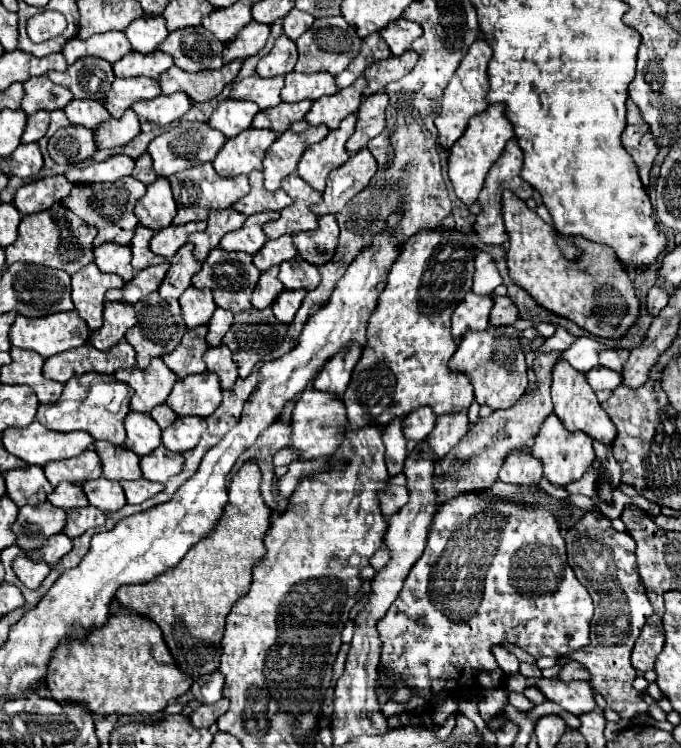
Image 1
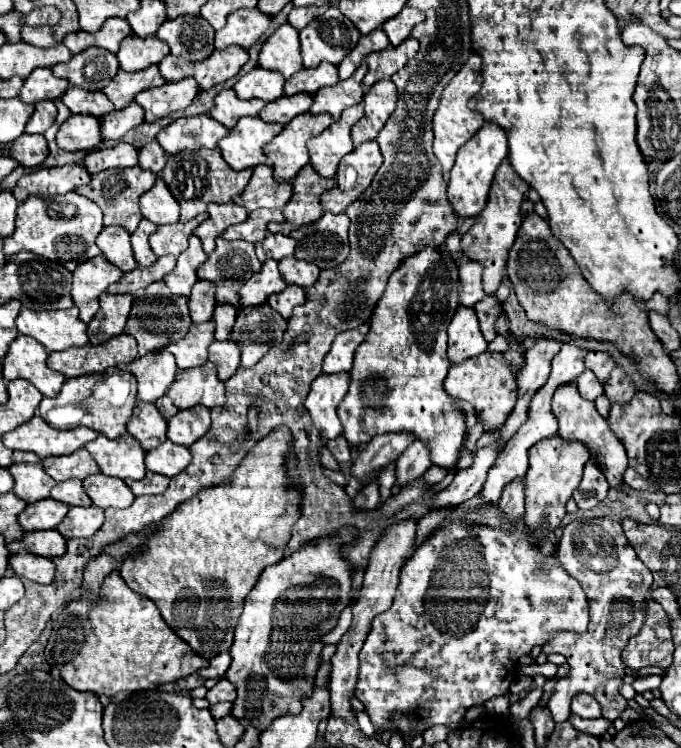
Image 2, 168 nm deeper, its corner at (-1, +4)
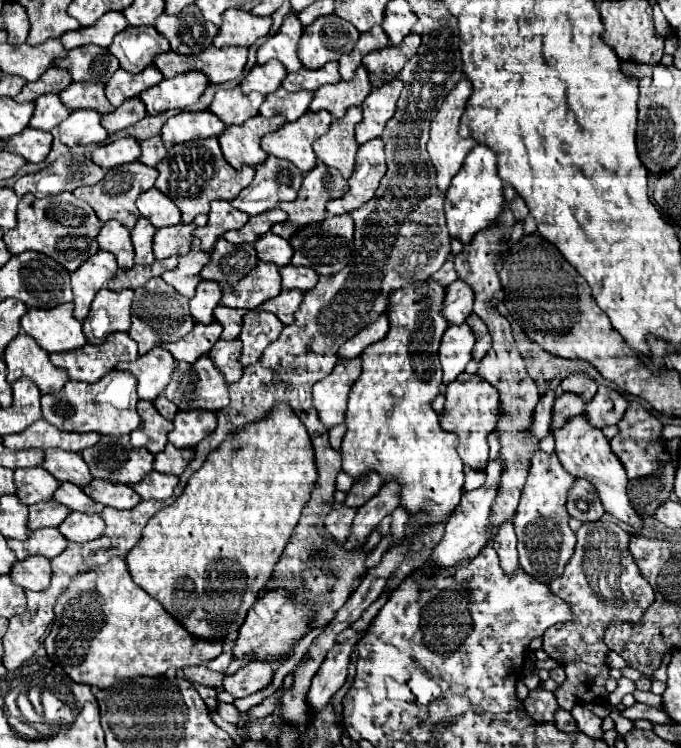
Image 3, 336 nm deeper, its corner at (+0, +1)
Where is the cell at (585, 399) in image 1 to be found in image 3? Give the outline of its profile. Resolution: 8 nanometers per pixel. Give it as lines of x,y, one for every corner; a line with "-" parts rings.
579,415
579,417
571,417
563,423
561,429
553,429
553,437
555,437
555,451
559,455
559,461
563,465
565,471
569,471
575,477
583,477
587,481
591,481
601,497
601,503
605,507
607,513
611,513
615,519
629,523
633,527
641,527
641,517
637,515
637,511
631,507
629,497
627,497
627,475
625,469
621,465
621,461
613,455
613,449
609,445
609,439
603,435
601,429
595,429
591,425
591,421
587,421
587,417

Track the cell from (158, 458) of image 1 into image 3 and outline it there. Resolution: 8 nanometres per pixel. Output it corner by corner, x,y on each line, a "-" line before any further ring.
167,443
165,449
155,455
153,469
159,471
159,473
165,473
165,475
179,477
193,457
195,457
193,449
189,449
189,447
187,449
177,449
175,445

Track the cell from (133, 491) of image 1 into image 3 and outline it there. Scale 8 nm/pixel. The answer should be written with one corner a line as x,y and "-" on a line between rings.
151,471
147,477
143,477
141,483
131,485
131,489
139,493
141,499
169,499
177,483
179,483
179,477

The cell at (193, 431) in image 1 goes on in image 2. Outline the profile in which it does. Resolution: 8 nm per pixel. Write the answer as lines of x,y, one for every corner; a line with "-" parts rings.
194,406
180,410
172,420
168,420
168,440
192,446
210,430
210,410
206,406

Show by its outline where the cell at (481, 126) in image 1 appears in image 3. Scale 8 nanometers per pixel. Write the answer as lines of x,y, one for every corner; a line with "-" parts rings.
477,145
467,155
463,169
453,177
451,187
445,193
445,215
451,237
469,243
479,229
493,225
503,207
503,181
495,169
495,153
487,145

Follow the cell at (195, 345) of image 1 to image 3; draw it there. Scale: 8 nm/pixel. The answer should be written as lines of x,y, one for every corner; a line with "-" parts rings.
217,321
203,325
197,323
187,337
183,337
177,343
167,343
165,349
175,357
175,361
185,361
185,363
195,363
201,355
207,355
209,349
219,341
221,327

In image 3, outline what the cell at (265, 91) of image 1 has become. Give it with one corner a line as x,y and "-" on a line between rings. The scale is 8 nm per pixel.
269,61
267,65
255,65
249,75
241,81
241,91
243,95
249,95
251,91
257,91
261,95
269,95
269,93
275,93
283,79
285,79
287,71
283,67
283,63
279,61

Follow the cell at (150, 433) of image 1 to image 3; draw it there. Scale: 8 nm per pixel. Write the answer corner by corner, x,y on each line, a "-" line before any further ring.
139,401
137,411
141,415
141,425
131,433
131,443
135,447
145,447
149,453
159,453
167,443
167,433
171,431
171,421
159,417
159,411
147,403

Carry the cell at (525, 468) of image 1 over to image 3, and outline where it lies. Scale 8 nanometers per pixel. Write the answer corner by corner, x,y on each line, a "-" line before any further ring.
505,521
503,525
499,525
495,537
493,537
493,549
499,555
501,567
505,573
513,573
519,567
517,561
517,537
515,537
515,527
511,521

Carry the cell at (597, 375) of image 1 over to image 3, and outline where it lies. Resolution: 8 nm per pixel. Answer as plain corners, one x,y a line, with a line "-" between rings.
561,393
555,399
555,405
553,405
553,423
551,423
551,427
557,429
569,417
581,415
583,409
585,409
585,405
587,405
587,401
583,401
577,393

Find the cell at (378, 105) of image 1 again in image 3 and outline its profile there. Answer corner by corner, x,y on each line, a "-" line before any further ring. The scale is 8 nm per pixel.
395,79
391,85
383,85
379,89
373,89
367,99
363,101
363,121
355,129
355,141
359,145
381,137
385,123
395,113
395,105
399,99
399,93
403,89
403,81

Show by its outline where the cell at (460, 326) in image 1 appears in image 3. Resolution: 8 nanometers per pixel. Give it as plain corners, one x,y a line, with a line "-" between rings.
467,323
447,327
439,347
443,383
451,383
459,373
465,371
465,365
471,361
473,347
475,347
475,333

